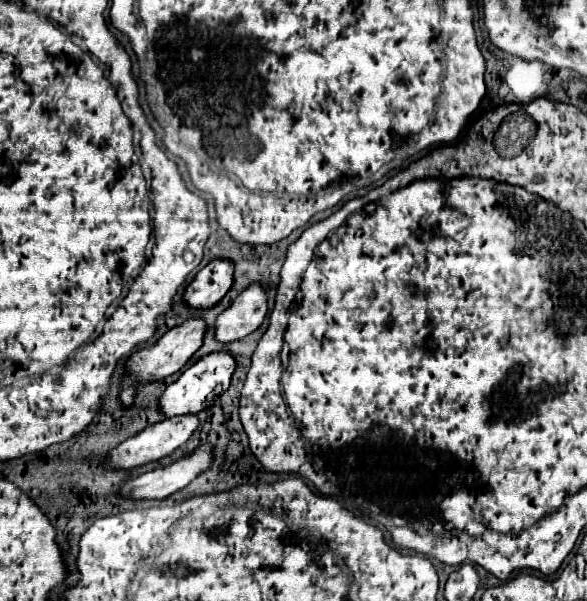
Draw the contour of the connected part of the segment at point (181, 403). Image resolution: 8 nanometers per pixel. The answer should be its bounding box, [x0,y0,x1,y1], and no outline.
[159,350,237,416]

